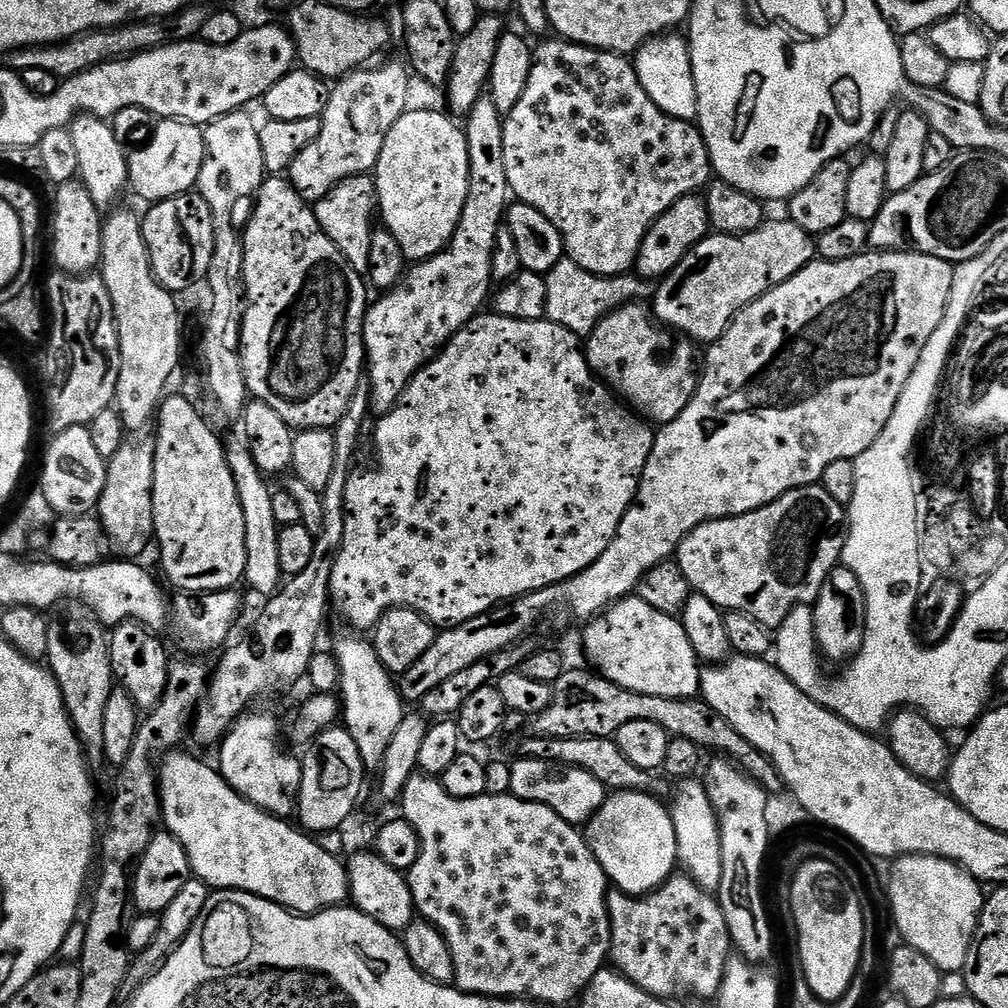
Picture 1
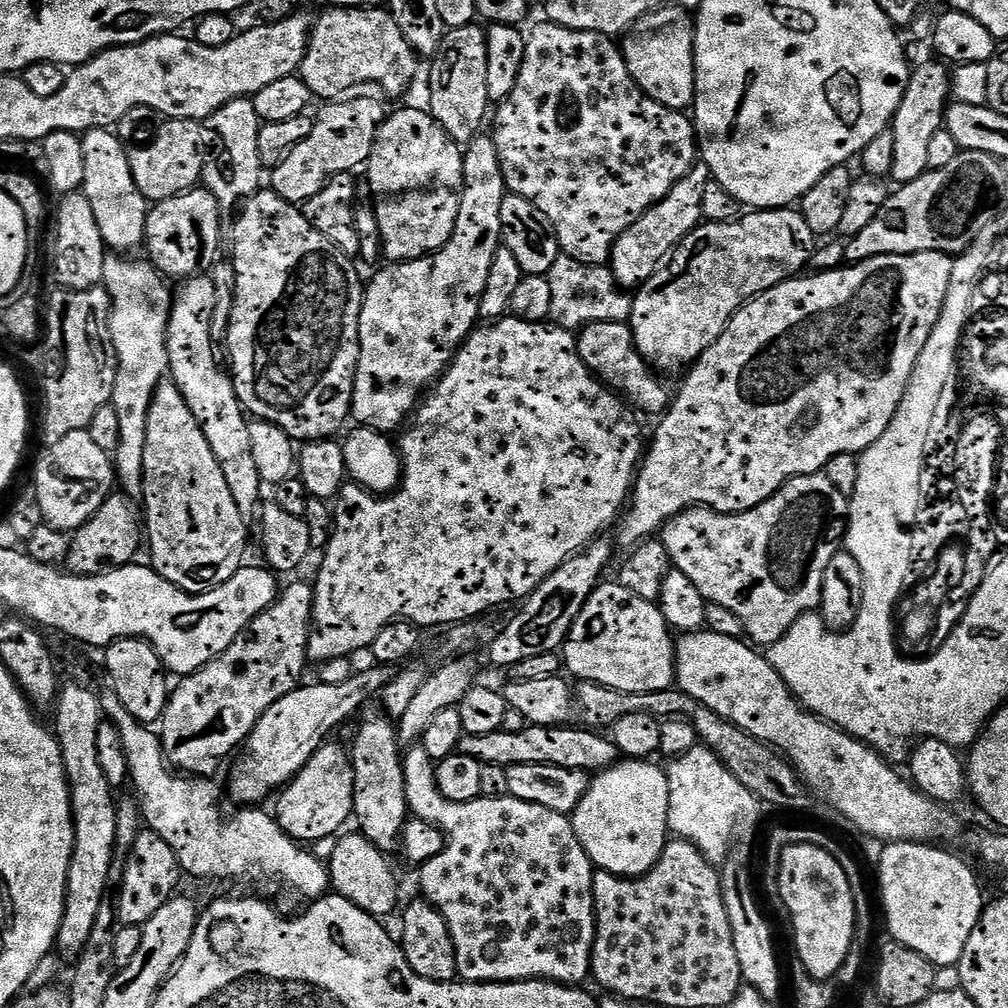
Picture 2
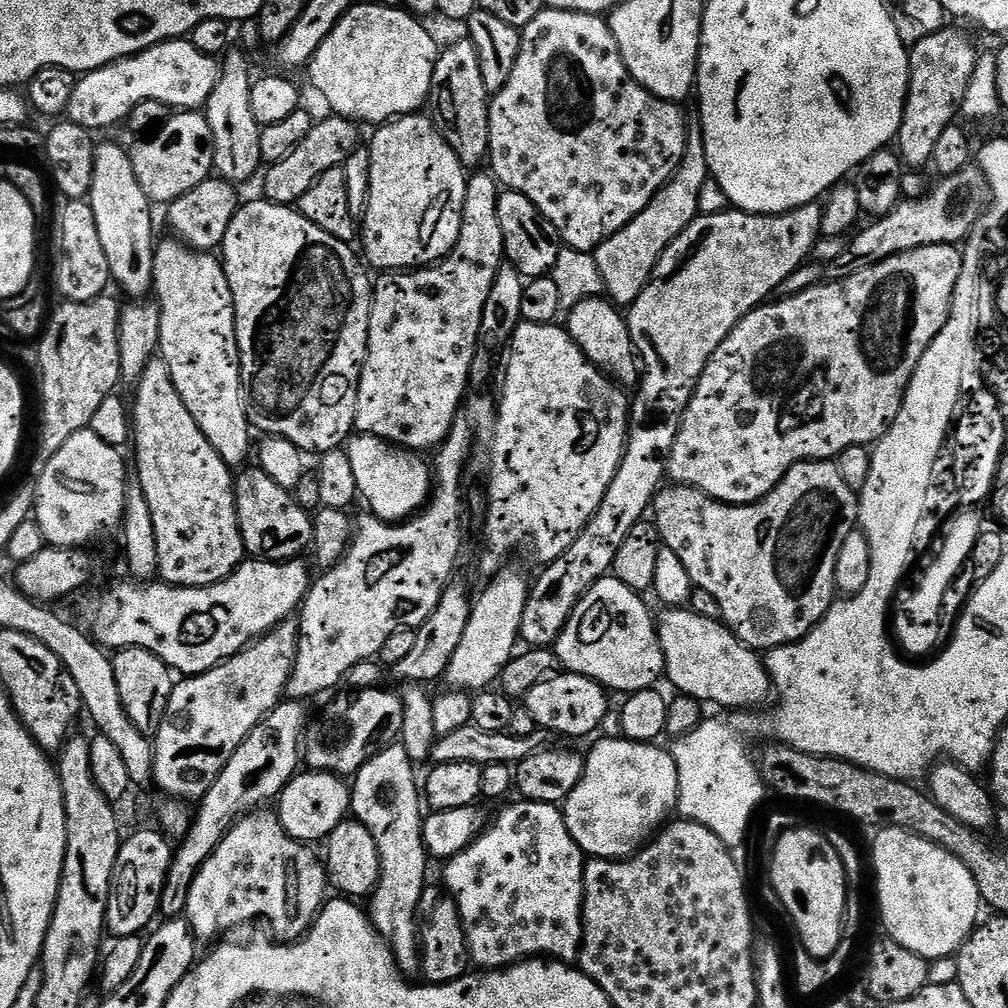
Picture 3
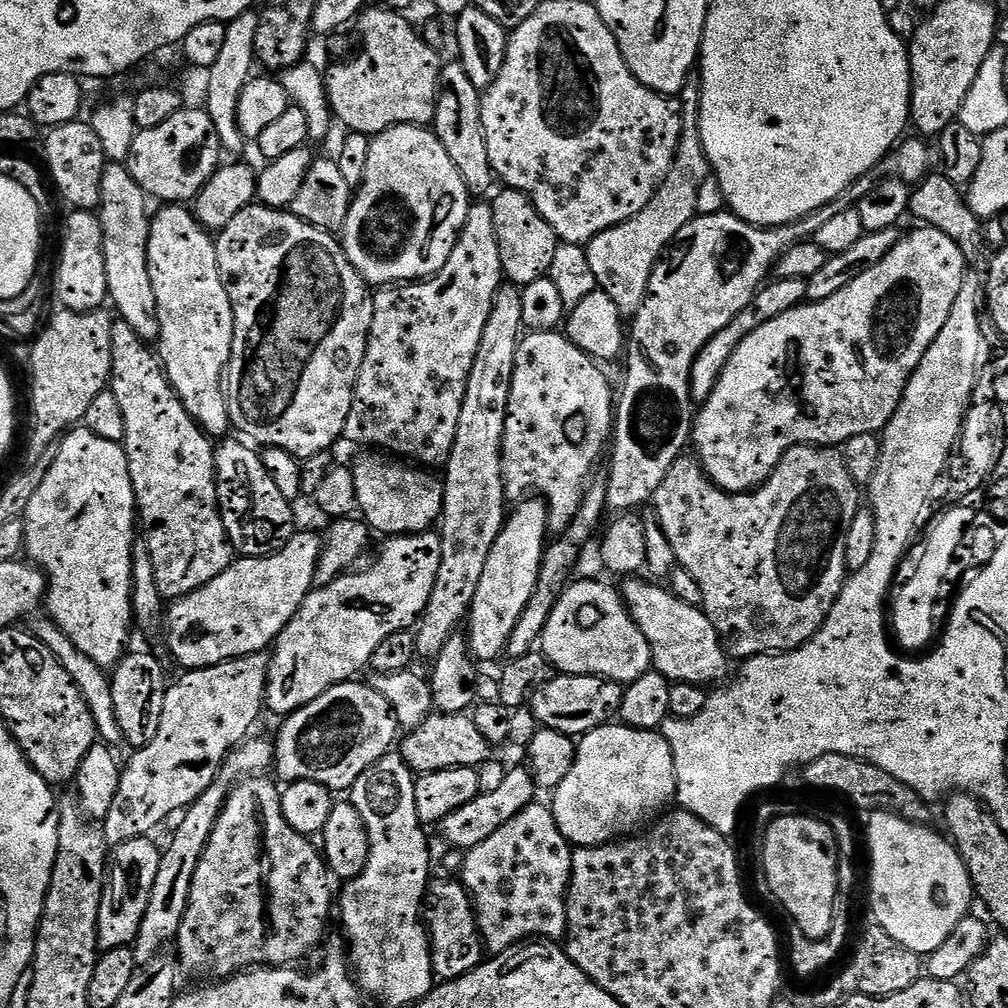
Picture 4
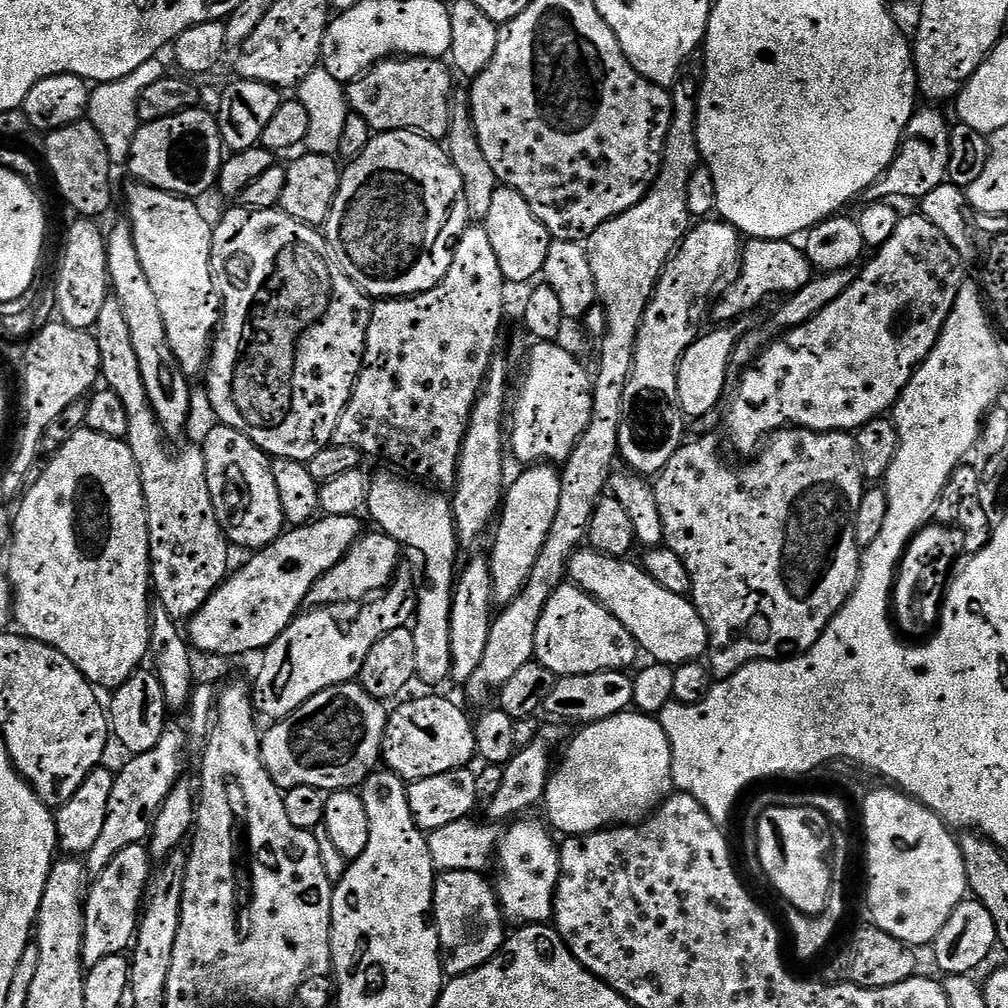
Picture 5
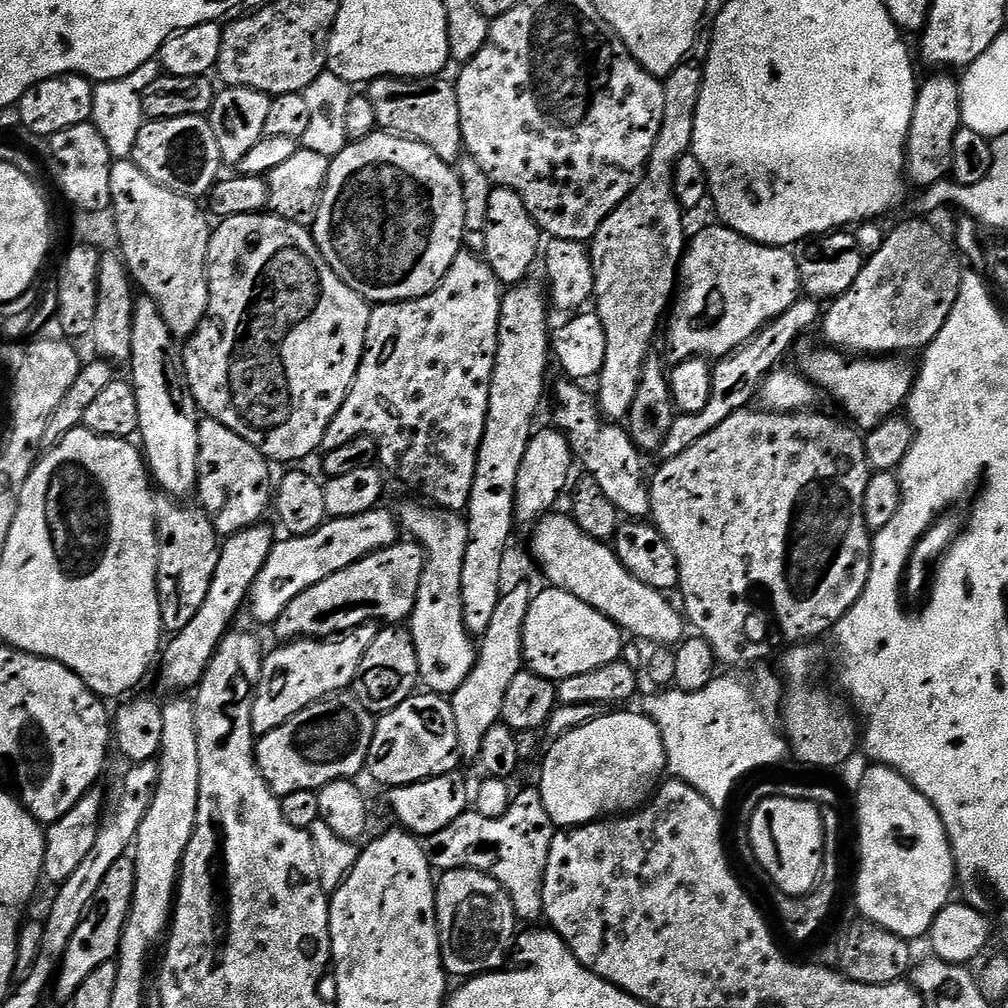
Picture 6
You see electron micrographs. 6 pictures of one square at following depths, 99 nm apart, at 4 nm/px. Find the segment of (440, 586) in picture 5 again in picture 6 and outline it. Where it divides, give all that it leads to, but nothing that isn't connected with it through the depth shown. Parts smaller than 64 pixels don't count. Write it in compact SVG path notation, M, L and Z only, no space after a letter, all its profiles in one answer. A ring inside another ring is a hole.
M404 504L398 508L398 518L403 527L407 531L408 528L412 531L411 539L426 553L424 573L418 586L418 598L410 617L410 631L414 638L414 646L418 650L418 666L423 687L437 694L451 694L458 686L462 686L462 682L466 682L478 659L477 645L467 625L464 624L464 603L462 602L462 570L468 545L468 522L459 512L420 504Z

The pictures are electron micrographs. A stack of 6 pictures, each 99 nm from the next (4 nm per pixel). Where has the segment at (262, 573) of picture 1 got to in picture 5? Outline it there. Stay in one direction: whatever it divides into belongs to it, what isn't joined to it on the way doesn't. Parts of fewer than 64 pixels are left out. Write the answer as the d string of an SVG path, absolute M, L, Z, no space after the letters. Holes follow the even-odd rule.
M132 182L128 188L127 223L132 225L138 259L162 309L166 338L178 366L189 378L208 367L212 341L222 315L222 301L212 270L213 225L195 208L191 199L158 190L149 184Z

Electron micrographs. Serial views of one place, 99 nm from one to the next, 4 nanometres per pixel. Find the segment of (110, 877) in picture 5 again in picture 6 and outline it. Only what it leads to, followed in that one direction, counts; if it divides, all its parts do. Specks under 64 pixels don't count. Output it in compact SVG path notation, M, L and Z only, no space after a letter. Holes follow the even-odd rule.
M125 858L110 866L102 886L98 886L96 901L92 903L88 915L84 917L78 930L74 930L74 938L70 938L70 946L62 958L60 971L54 981L54 992L57 992L64 1002L71 1001L72 995L82 986L82 982L86 982L86 978L90 978L90 974L94 974L98 966L117 959L120 939L132 909L135 882L135 859Z

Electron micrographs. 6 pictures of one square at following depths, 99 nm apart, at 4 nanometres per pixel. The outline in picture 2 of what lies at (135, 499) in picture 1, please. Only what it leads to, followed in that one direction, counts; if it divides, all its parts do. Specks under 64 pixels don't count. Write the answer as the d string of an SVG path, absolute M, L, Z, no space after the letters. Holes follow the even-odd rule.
M113 494L84 525L71 533L68 545L67 571L76 576L97 576L121 568L137 559L136 551L142 548L142 520L132 508L127 496Z

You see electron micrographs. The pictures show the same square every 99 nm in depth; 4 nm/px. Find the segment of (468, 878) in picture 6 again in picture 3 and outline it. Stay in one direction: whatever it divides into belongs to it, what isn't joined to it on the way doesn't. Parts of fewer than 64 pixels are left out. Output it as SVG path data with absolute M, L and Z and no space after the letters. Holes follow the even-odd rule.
M425 887L416 907L416 927L420 942L420 972L422 976L425 976L423 979L429 985L454 982L465 975L470 968L468 943L466 934L462 930L462 918L458 914L458 906L447 891L437 888Z

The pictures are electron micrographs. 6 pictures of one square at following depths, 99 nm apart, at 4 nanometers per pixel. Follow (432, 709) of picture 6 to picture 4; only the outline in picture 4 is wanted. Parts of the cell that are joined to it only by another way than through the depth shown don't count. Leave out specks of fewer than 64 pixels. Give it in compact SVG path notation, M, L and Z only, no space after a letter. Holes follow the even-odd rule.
M436 712L428 716L422 726L411 729L405 736L408 737L399 741L398 754L416 774L447 768L479 769L490 758L490 745L486 738L482 738L482 734L478 734L478 726L474 726L468 714Z

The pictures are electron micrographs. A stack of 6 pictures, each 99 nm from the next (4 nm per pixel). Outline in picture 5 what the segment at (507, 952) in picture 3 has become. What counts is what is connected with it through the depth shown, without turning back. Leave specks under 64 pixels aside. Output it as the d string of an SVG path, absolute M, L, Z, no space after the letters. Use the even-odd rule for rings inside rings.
M527 820L516 822L511 825L512 829L508 833L506 831L503 833L503 836L499 839L498 847L498 864L500 860L500 877L495 877L494 887L496 890L496 896L500 899L500 909L504 912L505 921L511 922L513 920L513 925L523 926L526 924L548 924L549 921L553 919L555 910L556 910L556 887L558 886L558 878L560 877L560 850L557 844L557 841L552 841L553 833L549 831L543 823L534 824L532 822L526 822Z

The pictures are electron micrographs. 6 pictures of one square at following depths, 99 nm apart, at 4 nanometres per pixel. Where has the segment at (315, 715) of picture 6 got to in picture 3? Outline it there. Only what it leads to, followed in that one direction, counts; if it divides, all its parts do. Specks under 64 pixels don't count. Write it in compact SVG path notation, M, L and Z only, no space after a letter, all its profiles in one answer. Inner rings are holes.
M377 686L349 691L349 696L338 697L317 720L315 717L309 723L302 737L302 760L311 771L351 777L370 757L399 741L404 702L397 693L395 696L382 689Z

